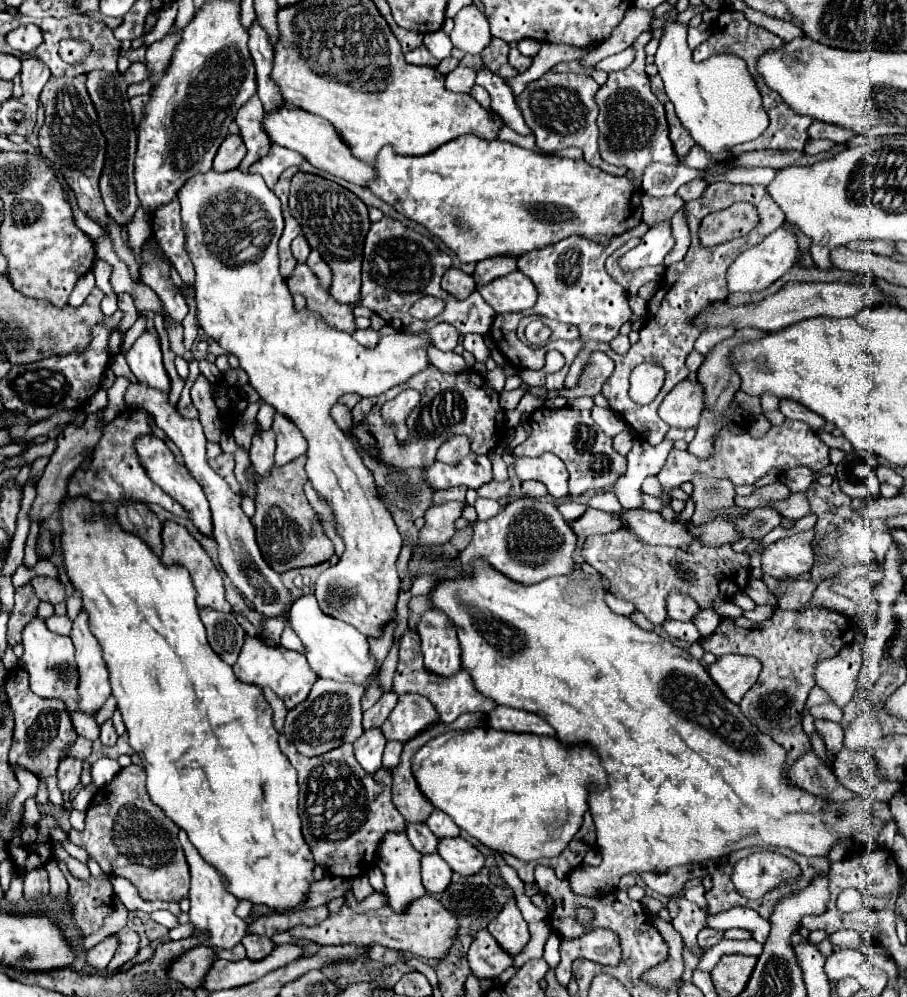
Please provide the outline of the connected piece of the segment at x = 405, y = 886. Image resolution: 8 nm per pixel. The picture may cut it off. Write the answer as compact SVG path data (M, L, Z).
M393 830L387 832L375 852L375 860L385 876L385 892L387 892L389 906L393 908L393 912L403 914L411 902L415 902L415 900L423 898L423 894L427 894L421 884L421 856L419 856L419 852L415 852L411 848L411 842L405 832L393 832Z

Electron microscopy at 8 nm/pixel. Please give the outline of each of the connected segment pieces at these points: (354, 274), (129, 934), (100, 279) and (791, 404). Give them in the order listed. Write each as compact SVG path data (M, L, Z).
M297 172L291 178L291 196L289 196L289 208L293 216L297 218L303 236L307 236L307 242L311 248L319 250L323 260L333 270L333 282L331 282L331 296L339 300L341 304L357 306L361 302L361 260L363 260L363 236L367 234L367 228L371 226L367 206L349 190L343 186L325 180L315 174Z
M123 928L121 932L117 932L117 936L119 936L119 952L109 962L107 972L113 972L119 966L123 966L125 962L129 962L137 954L137 950L139 950L139 936L137 936L137 932L133 932L129 928Z
M97 260L93 274L95 274L95 278L97 278L97 288L99 288L99 290L103 290L105 294L113 294L113 288L111 288L111 284L109 284L111 266L109 266L109 264L105 264L103 260Z
M781 398L779 400L779 410L785 414L785 418L789 418L789 420L801 420L801 422L809 424L813 430L821 430L823 428L825 420L819 414L815 414L813 410L809 410L803 404L795 402L795 400Z

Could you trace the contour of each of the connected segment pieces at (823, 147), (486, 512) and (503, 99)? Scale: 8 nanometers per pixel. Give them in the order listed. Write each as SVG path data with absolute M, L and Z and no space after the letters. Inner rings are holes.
M807 140L804 152L809 155L818 154L830 150L833 147L831 140Z
M477 498L477 502L475 502L475 510L477 510L479 518L485 520L485 518L495 516L495 514L501 510L501 506L499 506L497 500L491 500L491 498Z
M475 68L475 70L477 70L477 84L483 86L491 96L491 108L503 116L505 124L511 130L515 130L517 134L527 134L527 124L519 112L513 92L505 84L505 80L487 68Z

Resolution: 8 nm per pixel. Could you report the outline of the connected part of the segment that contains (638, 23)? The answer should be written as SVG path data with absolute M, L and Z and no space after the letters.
M635 6L629 8L623 22L613 30L611 38L586 54L581 59L581 64L584 67L595 67L606 57L623 52L625 48L629 48L637 40L639 34L651 30L651 22L653 22L653 12L651 10L639 10Z

